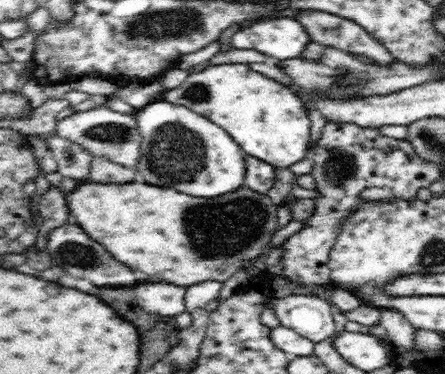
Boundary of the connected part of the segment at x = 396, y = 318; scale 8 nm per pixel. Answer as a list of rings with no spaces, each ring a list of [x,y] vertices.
[[[380,309],[380,323],[386,330],[388,340],[395,347],[399,347],[407,353],[412,353],[416,347],[415,329],[402,314],[394,311]]]

